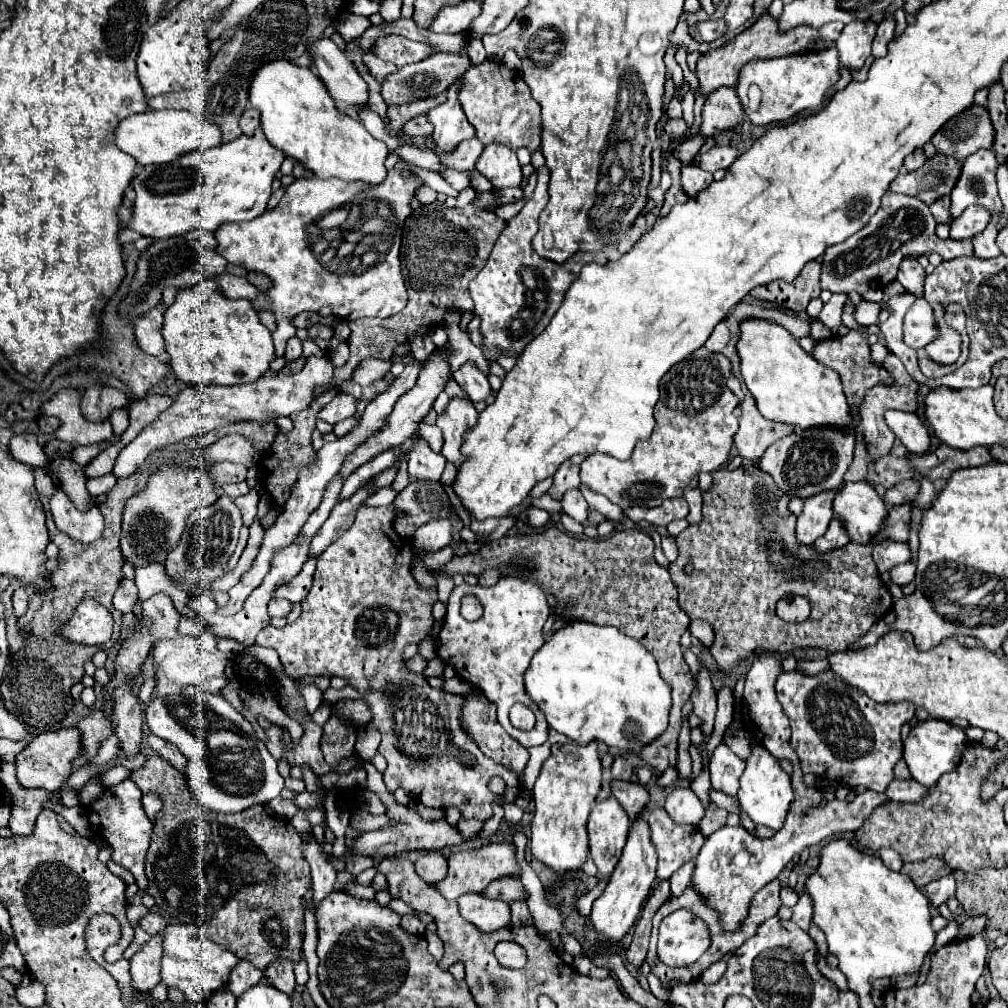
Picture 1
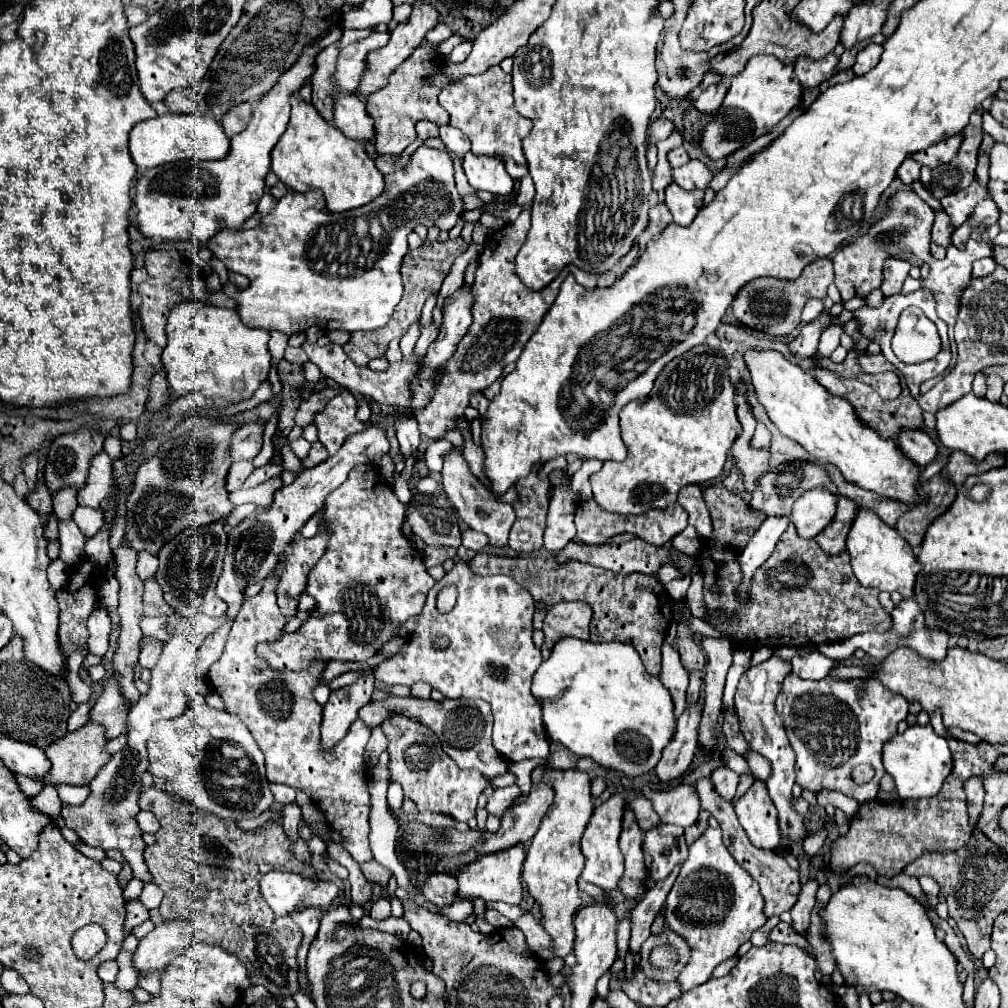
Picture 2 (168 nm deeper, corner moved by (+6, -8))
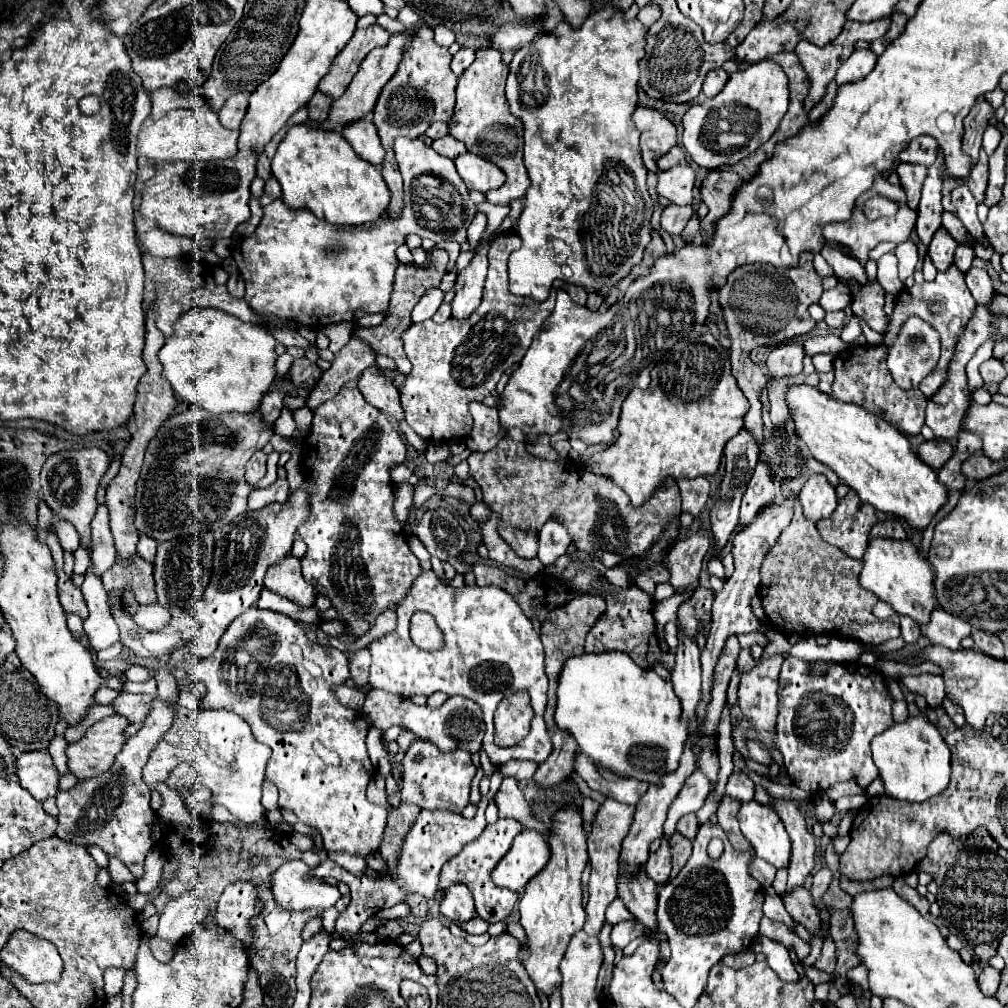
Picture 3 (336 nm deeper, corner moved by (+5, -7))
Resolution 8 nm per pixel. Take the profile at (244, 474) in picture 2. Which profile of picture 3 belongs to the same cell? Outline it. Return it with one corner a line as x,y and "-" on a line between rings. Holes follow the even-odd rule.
259,450
245,464
245,480
249,484
257,484
265,476
265,462
267,462
267,454
263,450

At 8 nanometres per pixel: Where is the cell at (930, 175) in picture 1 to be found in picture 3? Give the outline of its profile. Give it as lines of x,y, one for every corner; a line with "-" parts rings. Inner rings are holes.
983,100
983,102
977,102
977,104
971,108
971,112
967,114
967,118
965,118
963,150
965,150
967,154
971,154
973,160
977,158
977,150
981,148
981,144
975,146
973,140
981,140
983,130
985,130
985,126
989,124
989,118
991,118
991,116
993,116
993,108
991,108
989,102

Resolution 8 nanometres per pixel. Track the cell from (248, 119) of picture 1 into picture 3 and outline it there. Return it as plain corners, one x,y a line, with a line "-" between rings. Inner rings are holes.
237,94
237,96
231,96
225,102
225,106
219,110
219,120
225,128
239,130
239,124
243,120
245,112
247,112
247,96

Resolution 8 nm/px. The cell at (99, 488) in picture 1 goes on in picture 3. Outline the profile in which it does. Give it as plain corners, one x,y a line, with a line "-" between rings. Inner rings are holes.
97,508
95,518
91,520
91,566
89,570
101,576
113,564
115,564
115,548
113,548
113,536
109,530
109,512
107,508

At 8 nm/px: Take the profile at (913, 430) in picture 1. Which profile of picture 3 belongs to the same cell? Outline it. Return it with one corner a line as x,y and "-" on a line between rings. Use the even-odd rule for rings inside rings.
809,384
789,386
785,400
795,432
811,456
829,466
863,502
885,514
905,518
907,524
917,530
925,530
937,510
947,502
947,490
931,468
939,470
953,456
949,442
937,438
925,440
917,448
921,462
909,440
895,426
859,404
841,402
-
925,462
931,464
931,468

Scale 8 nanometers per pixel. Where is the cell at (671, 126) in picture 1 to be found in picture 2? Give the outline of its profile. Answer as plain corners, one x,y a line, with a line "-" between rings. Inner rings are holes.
662,117
660,119
654,119
650,123
650,127
648,127
648,143
650,145
656,145
658,141
668,139
672,135
672,131
674,131
674,123
672,121
662,119

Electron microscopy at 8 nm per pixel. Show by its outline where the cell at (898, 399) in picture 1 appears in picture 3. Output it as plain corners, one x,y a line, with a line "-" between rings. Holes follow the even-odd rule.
851,346
837,354
833,360
835,368
835,380
833,380
833,396
843,402
855,402
865,406
869,412
875,412
895,428
899,428
903,434
919,434
921,426
925,424
925,396
919,388
915,390
901,390
895,380
891,378
891,372
885,364
887,358
887,346

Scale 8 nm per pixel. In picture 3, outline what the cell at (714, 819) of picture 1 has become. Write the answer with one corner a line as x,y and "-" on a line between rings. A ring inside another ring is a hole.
695,814
683,816
683,820
679,820
679,824
677,824
677,832
681,832
681,834
683,834
685,838
689,838
689,840
695,838
697,830
699,830
699,820
697,820

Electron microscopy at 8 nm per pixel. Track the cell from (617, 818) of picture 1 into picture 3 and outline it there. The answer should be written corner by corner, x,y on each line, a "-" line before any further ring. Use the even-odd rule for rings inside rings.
607,798
599,812
595,814
595,820
591,824
591,832
587,838
589,846
589,860
591,860
591,878
589,878
589,902
587,902
587,922
585,922
585,932
587,934
599,934
601,926
605,924
605,908
617,898
617,888
615,880
619,874
619,852
621,852
621,842
629,832
631,820
633,820
635,806
617,802
615,798

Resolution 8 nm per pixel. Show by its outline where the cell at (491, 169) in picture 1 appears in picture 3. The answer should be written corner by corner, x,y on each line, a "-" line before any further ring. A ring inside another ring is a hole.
465,152
463,156
457,156
455,166
457,166
457,172
463,178
465,186
471,188
471,190
487,192
491,188
503,186
505,176
503,176
501,168
495,168
495,164
479,158
471,152

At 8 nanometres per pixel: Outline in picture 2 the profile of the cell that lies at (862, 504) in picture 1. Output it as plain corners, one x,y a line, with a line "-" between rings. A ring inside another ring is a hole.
868,509
858,511
848,537
848,553
852,557
850,563
854,575
864,587
874,587
878,591
888,591
888,593
898,591
904,599
914,595
916,575
922,571
922,565
918,563
912,547
898,535
898,531
882,523
882,519
878,519
874,511

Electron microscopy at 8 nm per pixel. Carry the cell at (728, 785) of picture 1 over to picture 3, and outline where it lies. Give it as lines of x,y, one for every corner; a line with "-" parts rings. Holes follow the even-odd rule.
745,772
731,774
729,780
727,780
725,794
735,798
735,800
741,800
741,802
753,800
753,782
751,782
751,778

